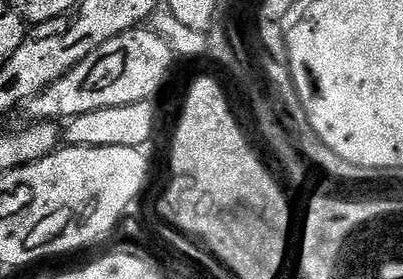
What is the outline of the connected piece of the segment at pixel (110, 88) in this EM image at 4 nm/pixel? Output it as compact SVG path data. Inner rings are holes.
M149 27L128 29L115 39L107 39L87 59L80 61L67 75L55 79L37 97L27 103L27 110L34 122L64 122L87 111L99 111L103 107L123 107L127 103L139 103L156 98L173 69L175 54L167 39L154 33Z

